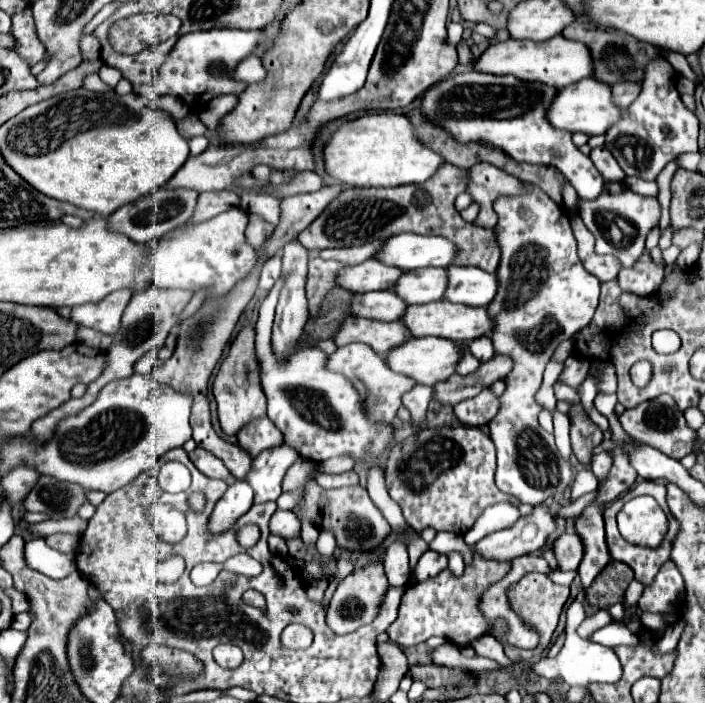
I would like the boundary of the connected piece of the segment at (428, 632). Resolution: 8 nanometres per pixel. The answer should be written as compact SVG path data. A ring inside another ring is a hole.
M474 553L474 565L466 567L462 577L454 577L450 571L440 571L436 577L408 587L400 601L398 619L388 627L390 639L400 647L414 647L432 635L444 635L456 645L468 645L472 639L484 635L486 621L478 609L480 595L490 583L502 579L508 573L508 565L510 563L506 561L484 561Z

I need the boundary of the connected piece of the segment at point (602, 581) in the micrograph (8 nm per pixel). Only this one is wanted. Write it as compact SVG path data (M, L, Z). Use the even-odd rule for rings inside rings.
M610 561L602 573L592 581L588 589L584 589L586 603L594 609L608 609L614 603L624 601L624 591L634 579L634 573L628 565L620 561Z

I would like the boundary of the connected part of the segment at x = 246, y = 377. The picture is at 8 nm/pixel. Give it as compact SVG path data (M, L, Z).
M250 325L242 327L242 331L232 341L230 353L222 361L222 365L214 377L214 383L212 383L212 393L218 403L220 425L226 435L236 435L244 425L266 415L266 397L260 387L258 361L254 355L254 335L256 335L254 327L250 327Z

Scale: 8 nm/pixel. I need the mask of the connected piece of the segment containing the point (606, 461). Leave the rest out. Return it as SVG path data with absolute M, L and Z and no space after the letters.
M598 451L596 457L592 457L592 467L590 469L594 471L594 475L598 479L604 479L606 473L610 471L610 467L612 467L612 457L606 451Z

